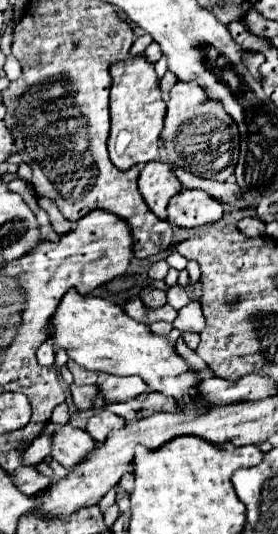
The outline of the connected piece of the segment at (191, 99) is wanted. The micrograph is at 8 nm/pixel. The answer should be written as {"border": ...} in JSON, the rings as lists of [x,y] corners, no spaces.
{"border":[[[179,81],[169,93],[165,127],[161,133],[161,139],[169,153],[175,141],[175,135],[179,133],[179,127],[183,127],[183,123],[191,123],[191,119],[199,115],[211,115],[215,119],[221,119],[223,123],[231,123],[231,119],[223,111],[223,105],[207,99],[205,91],[197,83]]]}

